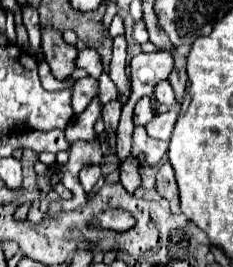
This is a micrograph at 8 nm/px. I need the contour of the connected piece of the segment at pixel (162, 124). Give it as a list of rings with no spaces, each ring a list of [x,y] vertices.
[[[172,110],[160,114],[160,116],[154,116],[150,120],[150,124],[146,124],[146,132],[150,138],[156,138],[156,140],[170,140],[170,134],[174,130],[174,122],[176,122],[176,116]]]

